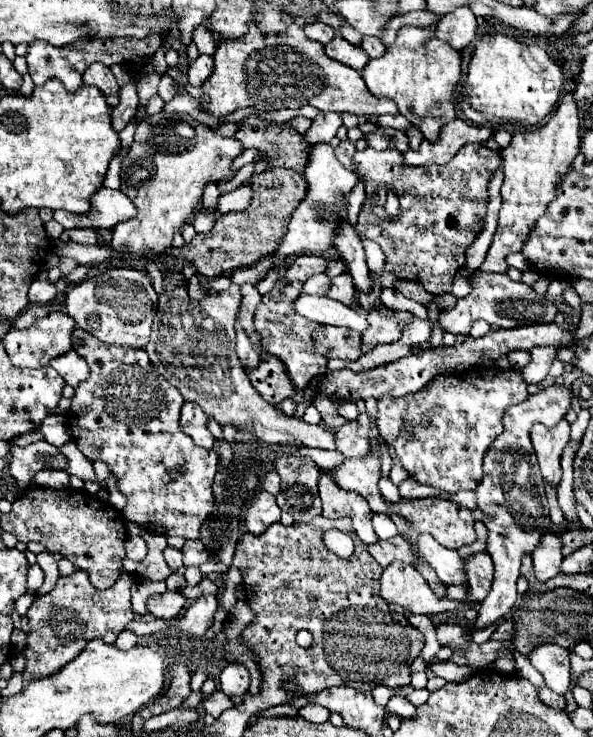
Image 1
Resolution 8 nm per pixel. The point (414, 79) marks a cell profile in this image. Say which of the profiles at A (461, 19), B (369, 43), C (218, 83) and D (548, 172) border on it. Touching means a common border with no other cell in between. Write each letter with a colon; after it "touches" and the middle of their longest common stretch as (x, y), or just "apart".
A: touches (444, 41)
B: touches (379, 55)
C: touches (378, 96)
D: apart

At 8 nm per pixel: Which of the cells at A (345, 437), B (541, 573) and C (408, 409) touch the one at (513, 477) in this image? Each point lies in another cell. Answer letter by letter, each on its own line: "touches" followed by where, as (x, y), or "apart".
A: apart
B: touches (540, 539)
C: touches (496, 438)

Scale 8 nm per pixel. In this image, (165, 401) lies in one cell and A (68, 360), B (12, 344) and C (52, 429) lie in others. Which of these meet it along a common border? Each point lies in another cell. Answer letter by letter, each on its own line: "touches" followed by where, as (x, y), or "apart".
A: touches (86, 363)
B: touches (71, 338)
C: touches (68, 425)

